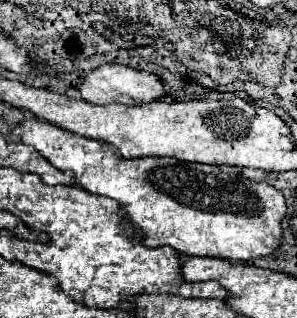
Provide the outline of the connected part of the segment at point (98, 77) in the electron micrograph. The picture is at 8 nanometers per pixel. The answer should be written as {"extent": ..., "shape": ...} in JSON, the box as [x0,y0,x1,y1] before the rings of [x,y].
{"extent":[78,63,166,105],"shape":[[[116,63],[100,65],[98,69],[90,71],[90,75],[78,85],[78,91],[86,101],[96,103],[96,105],[106,105],[106,103],[144,105],[144,103],[158,101],[166,95],[164,83],[158,75],[146,73],[146,71],[140,71],[140,69],[132,69],[132,67],[126,67],[126,65],[116,65]]]}

